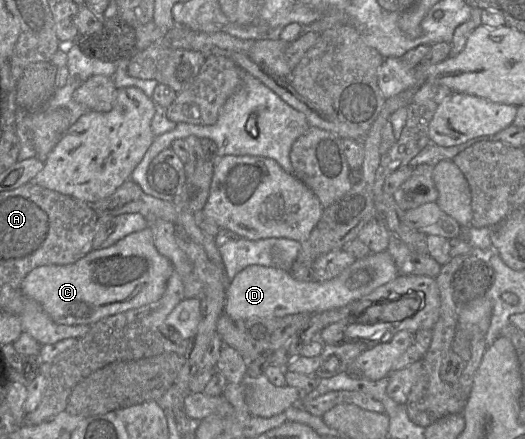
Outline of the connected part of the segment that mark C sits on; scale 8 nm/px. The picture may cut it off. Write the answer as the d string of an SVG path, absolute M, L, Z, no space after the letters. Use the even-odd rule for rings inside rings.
M147 227L107 248L93 249L68 265L44 265L31 270L21 283L22 292L38 302L48 316L63 325L92 325L97 321L159 300L174 266L154 245Z

